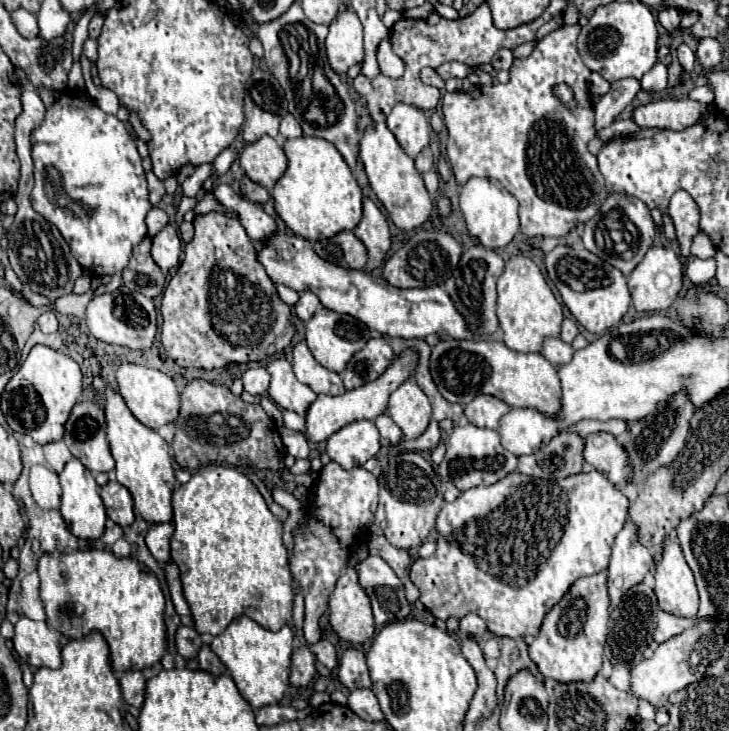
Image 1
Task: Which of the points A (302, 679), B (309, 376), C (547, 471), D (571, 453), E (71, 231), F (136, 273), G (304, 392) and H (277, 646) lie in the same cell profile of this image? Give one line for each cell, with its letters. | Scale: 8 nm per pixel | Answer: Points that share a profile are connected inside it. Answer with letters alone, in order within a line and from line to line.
A
B
C D
E
F
G
H

